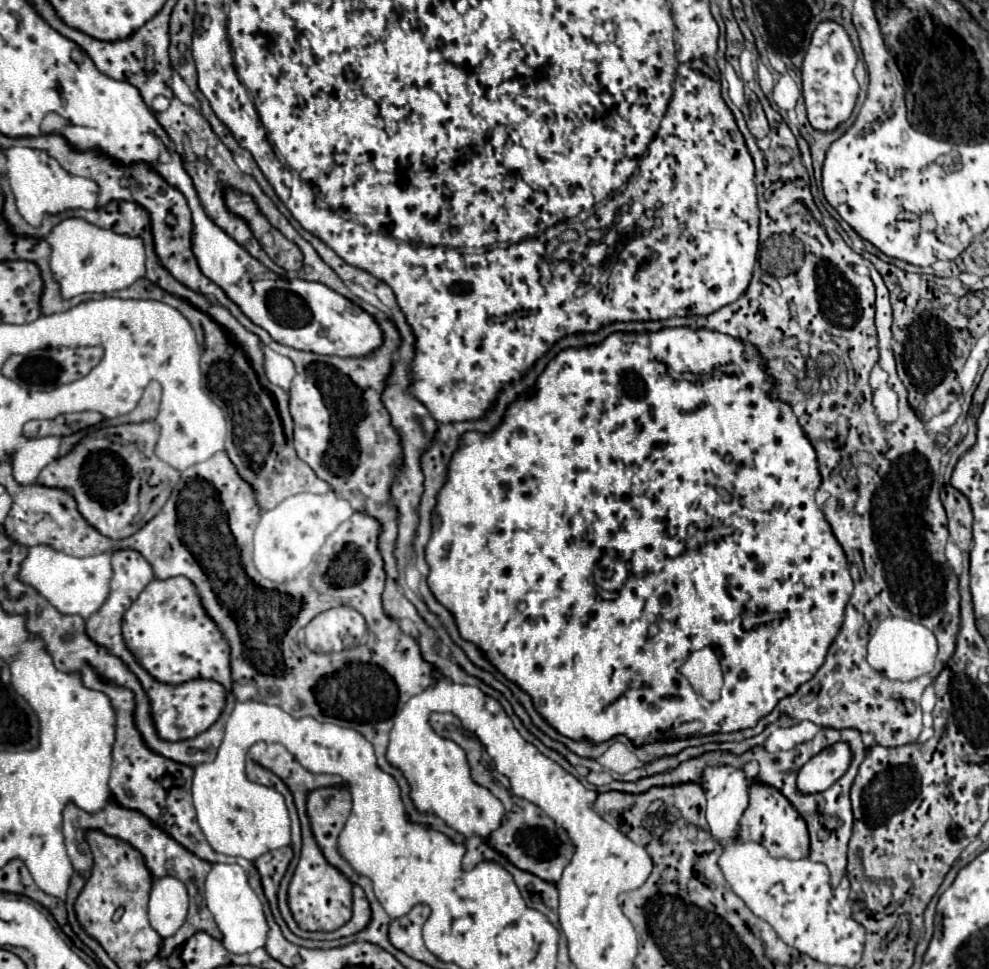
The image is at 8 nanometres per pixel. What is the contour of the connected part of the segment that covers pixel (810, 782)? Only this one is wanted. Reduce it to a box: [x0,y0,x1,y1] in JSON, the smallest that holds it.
[798,742,852,794]

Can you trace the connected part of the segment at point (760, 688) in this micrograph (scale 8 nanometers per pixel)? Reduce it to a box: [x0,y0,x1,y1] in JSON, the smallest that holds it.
[426,328,852,746]

